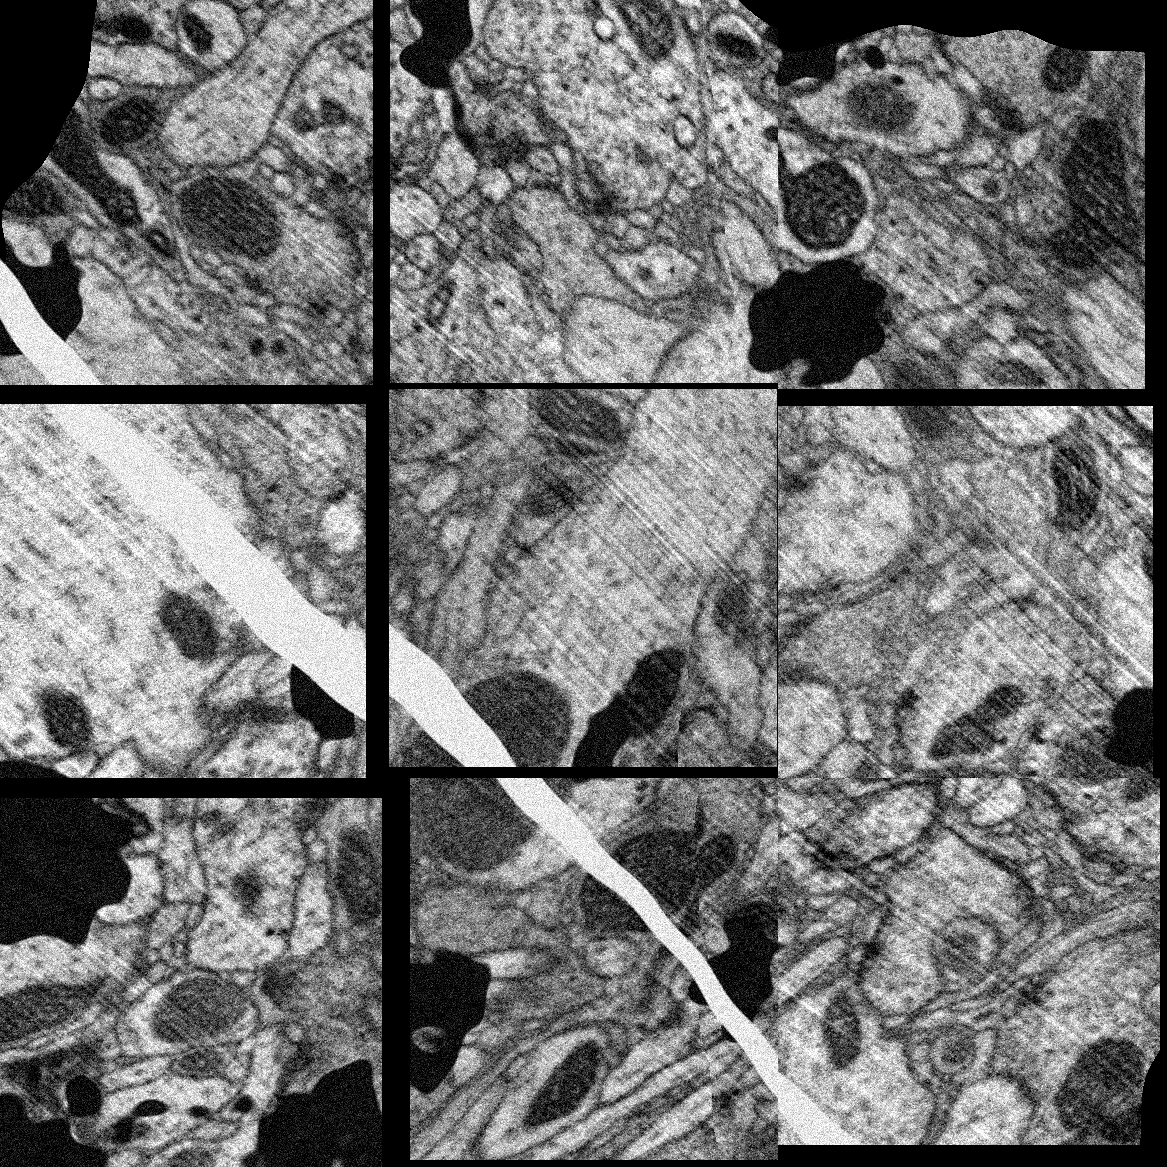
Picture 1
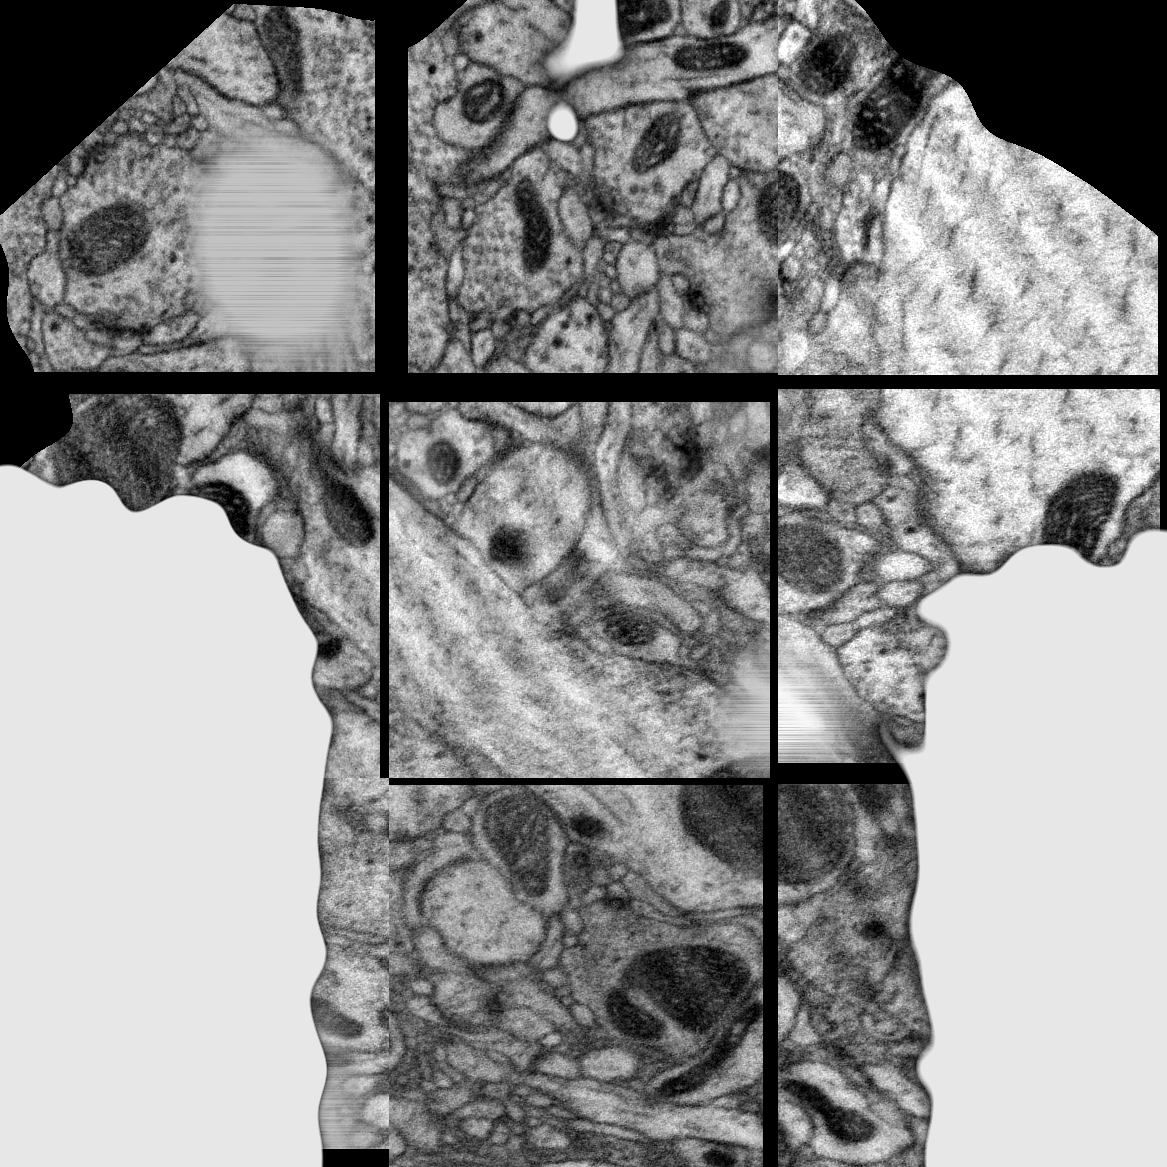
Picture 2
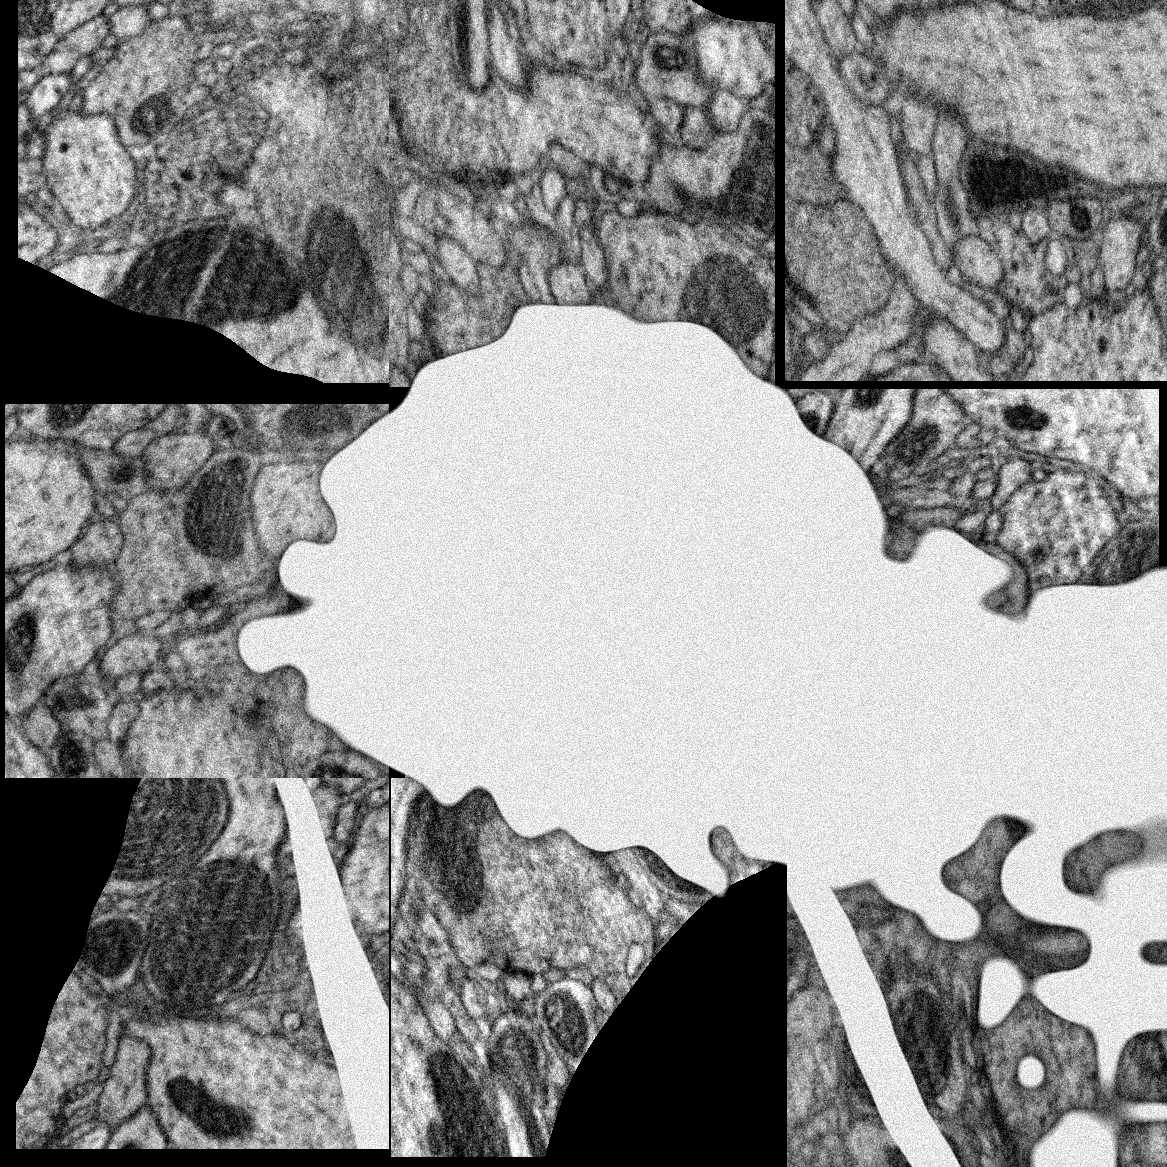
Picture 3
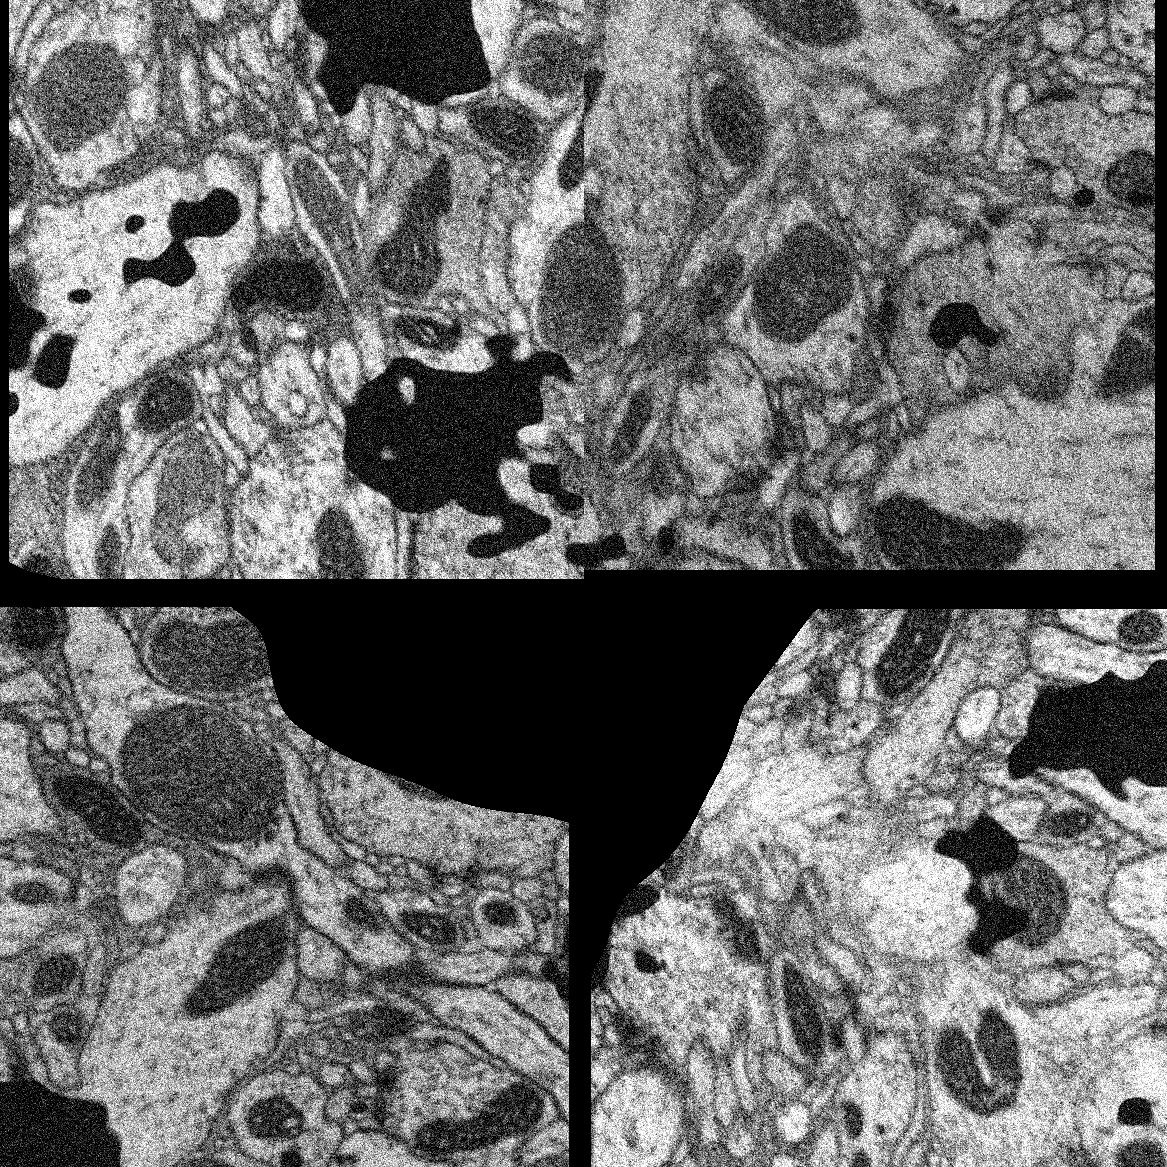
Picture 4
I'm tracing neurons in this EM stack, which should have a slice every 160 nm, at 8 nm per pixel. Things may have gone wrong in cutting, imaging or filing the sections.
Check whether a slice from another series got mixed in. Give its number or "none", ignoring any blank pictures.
none

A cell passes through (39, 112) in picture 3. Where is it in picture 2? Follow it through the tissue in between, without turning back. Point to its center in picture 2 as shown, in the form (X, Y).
(795, 38)

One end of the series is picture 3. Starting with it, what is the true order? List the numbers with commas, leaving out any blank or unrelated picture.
3, 4, 2, 1

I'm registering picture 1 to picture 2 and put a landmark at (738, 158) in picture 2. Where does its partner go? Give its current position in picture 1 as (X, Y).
(241, 157)

